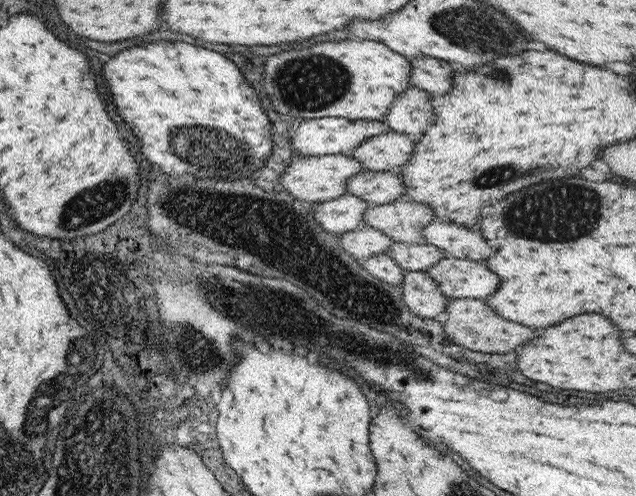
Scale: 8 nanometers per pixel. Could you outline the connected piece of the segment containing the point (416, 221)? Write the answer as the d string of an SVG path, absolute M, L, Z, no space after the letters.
M411 199L369 206L363 215L364 225L386 234L393 243L424 244L422 230L435 220L431 209Z

